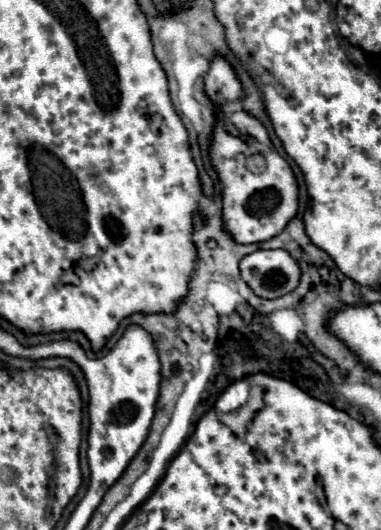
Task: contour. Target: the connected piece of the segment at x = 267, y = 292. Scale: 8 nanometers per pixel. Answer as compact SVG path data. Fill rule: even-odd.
M256 250L240 260L240 276L260 298L278 298L296 288L300 268L284 250Z

